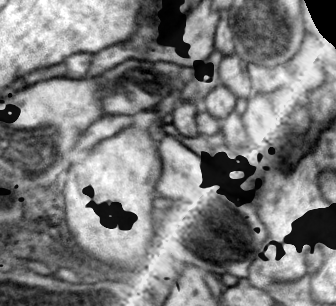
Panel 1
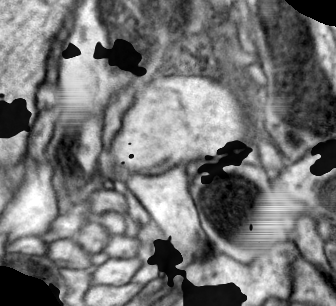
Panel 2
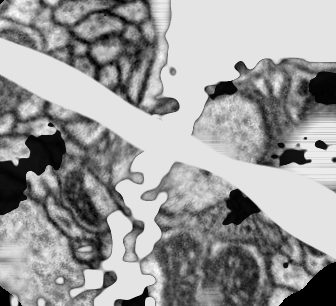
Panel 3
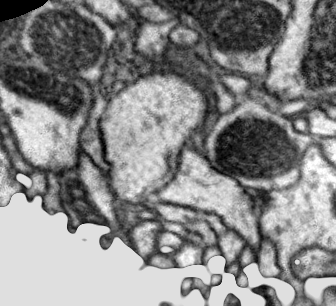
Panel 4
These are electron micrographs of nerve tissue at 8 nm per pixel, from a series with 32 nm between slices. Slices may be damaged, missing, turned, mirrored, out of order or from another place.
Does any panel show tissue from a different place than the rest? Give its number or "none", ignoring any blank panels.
none

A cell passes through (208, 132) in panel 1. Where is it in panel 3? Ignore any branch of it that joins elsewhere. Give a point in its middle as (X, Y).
(109, 76)

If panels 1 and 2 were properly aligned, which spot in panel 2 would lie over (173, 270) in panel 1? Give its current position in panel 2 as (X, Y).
(276, 168)

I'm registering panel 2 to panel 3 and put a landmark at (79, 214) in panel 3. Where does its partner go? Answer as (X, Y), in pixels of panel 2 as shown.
(61, 131)

